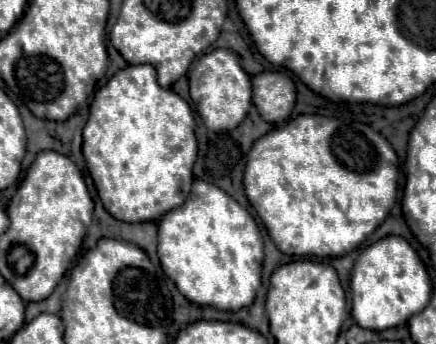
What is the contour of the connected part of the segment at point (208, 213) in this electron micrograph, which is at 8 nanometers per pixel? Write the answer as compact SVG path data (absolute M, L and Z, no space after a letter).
M195 179L187 201L158 223L159 261L177 289L197 305L237 311L253 303L261 287L263 239L251 213L213 183Z

